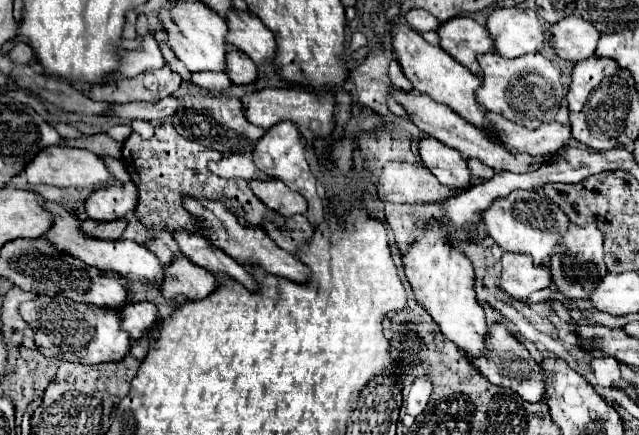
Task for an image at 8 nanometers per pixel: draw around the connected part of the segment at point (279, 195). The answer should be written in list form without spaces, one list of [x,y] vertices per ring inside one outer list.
[[[252,180],[248,182],[254,194],[272,210],[278,210],[282,216],[294,216],[294,214],[306,214],[308,202],[302,194],[286,188],[280,180]]]

